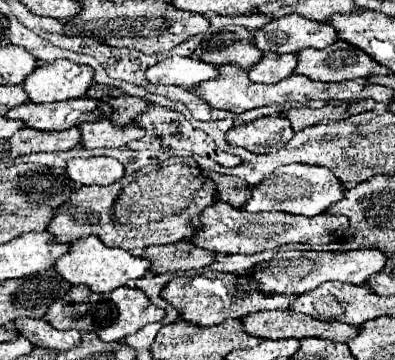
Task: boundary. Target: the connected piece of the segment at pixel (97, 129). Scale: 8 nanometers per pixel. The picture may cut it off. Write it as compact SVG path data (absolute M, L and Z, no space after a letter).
M102 118L96 122L84 122L78 126L80 130L80 146L90 148L120 148L132 140L144 136L144 130L138 126L114 126L110 120Z

